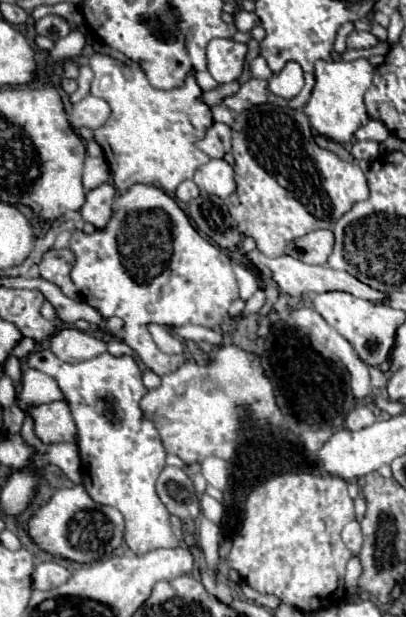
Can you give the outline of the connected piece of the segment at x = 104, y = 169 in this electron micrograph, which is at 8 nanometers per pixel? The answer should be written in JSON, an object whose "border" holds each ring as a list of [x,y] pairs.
{"border":[[[86,157],[82,171],[82,185],[86,191],[106,183],[110,179],[110,167],[104,157]]]}

